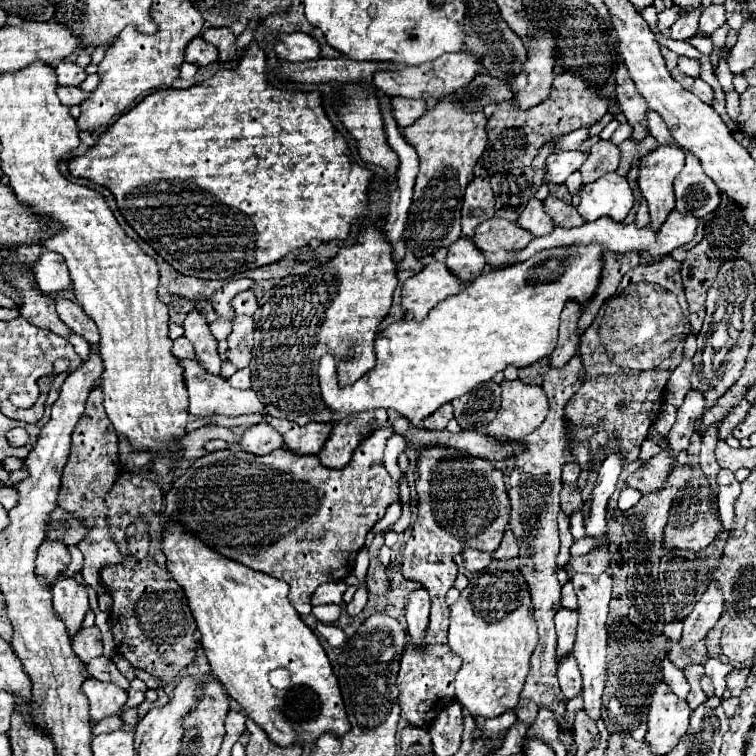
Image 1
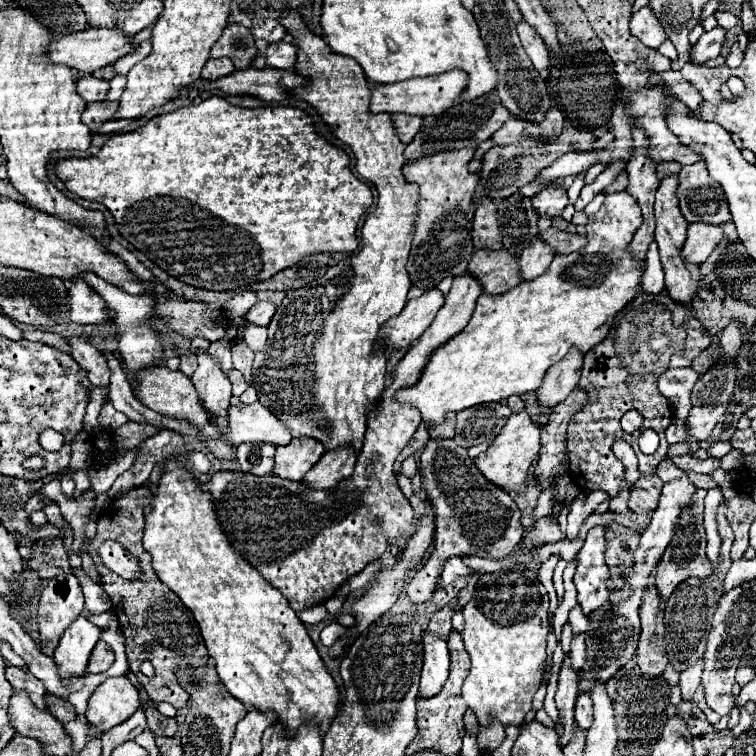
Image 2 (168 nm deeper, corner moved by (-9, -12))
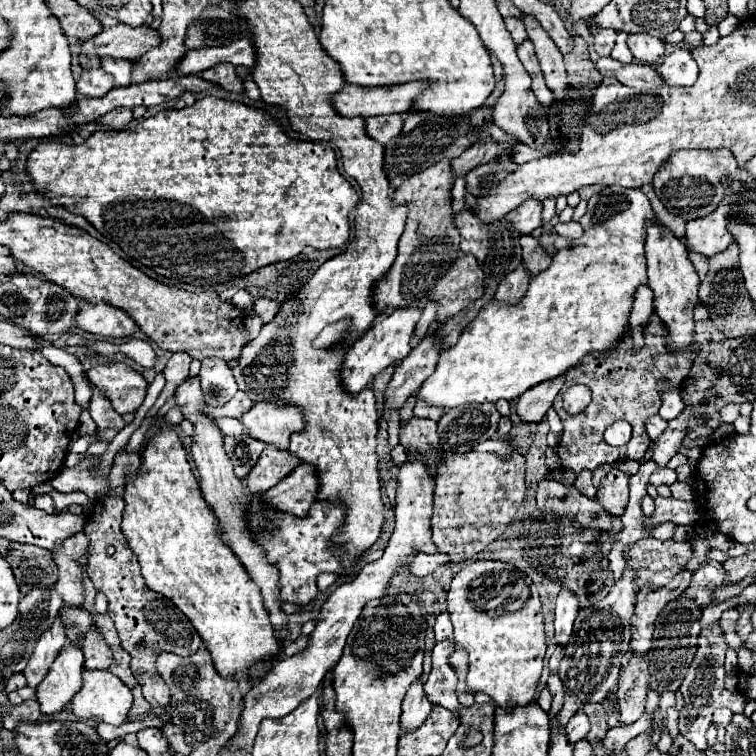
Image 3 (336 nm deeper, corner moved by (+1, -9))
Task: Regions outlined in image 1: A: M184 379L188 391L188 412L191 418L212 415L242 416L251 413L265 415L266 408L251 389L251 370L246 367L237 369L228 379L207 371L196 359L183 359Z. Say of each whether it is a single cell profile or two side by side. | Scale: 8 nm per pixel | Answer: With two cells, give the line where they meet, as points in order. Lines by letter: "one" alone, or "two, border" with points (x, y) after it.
A: two, border (228, 379), (237, 388), (250, 388)

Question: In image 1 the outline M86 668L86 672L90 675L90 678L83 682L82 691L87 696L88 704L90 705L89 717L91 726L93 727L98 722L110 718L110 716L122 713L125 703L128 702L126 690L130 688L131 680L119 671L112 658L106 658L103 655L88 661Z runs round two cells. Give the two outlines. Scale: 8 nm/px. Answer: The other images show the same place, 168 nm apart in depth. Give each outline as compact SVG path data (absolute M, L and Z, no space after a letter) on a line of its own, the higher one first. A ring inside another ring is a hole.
M101 655L98 658L94 658L94 660L88 661L86 668L86 672L92 679L115 684L115 686L125 691L130 688L131 680L119 671L112 658L106 658Z
M92 677L83 682L82 691L90 705L89 717L92 727L110 716L122 713L125 703L128 702L127 691L118 688L115 684Z

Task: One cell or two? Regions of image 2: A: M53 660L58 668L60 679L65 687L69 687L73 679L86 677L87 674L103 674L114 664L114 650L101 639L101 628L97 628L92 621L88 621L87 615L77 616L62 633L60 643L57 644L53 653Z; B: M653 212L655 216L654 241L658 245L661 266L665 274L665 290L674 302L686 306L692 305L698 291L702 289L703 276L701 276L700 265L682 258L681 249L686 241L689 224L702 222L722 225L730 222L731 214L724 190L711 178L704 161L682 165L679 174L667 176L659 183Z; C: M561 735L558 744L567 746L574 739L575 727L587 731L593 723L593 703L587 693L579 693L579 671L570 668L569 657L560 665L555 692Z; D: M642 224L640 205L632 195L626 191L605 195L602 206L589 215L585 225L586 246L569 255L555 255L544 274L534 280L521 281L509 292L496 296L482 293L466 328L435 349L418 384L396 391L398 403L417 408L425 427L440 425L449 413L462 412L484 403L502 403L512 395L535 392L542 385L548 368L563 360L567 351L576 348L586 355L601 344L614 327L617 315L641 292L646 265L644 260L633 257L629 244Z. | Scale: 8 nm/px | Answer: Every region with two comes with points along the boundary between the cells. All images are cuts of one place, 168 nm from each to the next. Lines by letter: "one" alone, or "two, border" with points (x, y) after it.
A: two, border (101, 639), (91, 650), (86, 666), (87, 673)
B: two, border (677, 174), (678, 182), (675, 195), (679, 212), (689, 223)
C: two, border (579, 693), (574, 704), (574, 721), (576, 725)
D: one

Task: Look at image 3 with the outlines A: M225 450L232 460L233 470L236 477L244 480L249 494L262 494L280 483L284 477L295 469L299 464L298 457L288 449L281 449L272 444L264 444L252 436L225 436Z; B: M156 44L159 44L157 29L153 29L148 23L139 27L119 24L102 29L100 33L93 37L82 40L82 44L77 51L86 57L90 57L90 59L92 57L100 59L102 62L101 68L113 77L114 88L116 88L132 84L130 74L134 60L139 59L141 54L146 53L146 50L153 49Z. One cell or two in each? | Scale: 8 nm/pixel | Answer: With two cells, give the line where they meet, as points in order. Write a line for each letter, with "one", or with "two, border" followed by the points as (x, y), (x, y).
A: two, border (266, 444), (255, 462), (243, 479)
B: two, border (101, 60), (109, 56), (111, 58), (129, 59), (132, 62)

